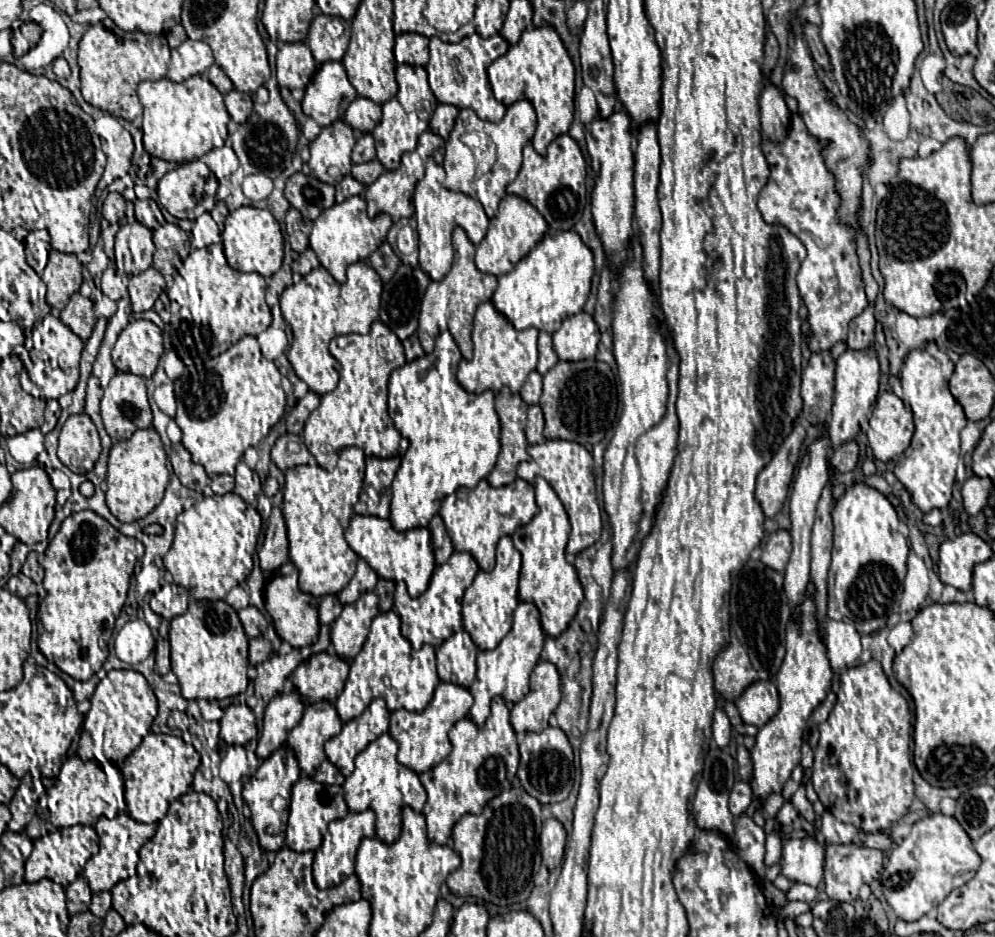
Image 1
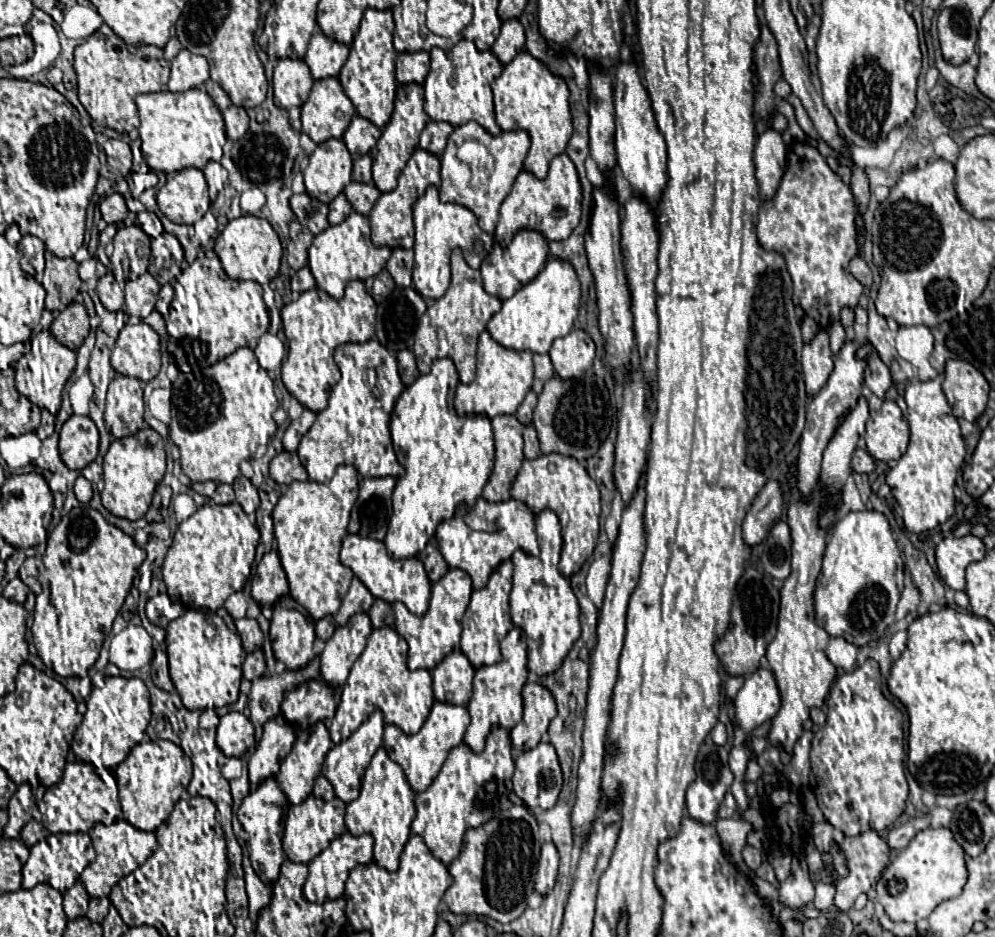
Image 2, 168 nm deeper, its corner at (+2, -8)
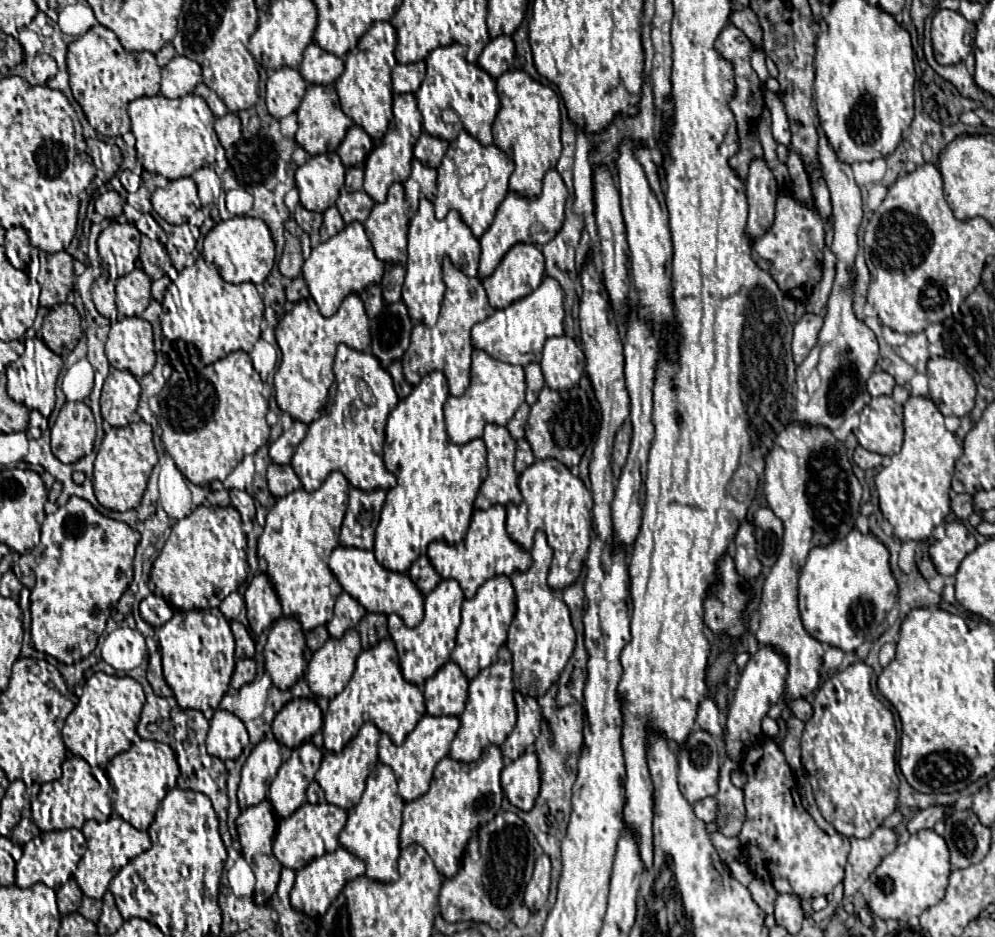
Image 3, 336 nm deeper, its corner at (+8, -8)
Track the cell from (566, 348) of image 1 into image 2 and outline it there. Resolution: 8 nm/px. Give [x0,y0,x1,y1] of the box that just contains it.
[549,329,595,379]

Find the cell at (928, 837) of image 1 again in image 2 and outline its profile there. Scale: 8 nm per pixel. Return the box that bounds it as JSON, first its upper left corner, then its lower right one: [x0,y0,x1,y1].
[877,827,967,921]

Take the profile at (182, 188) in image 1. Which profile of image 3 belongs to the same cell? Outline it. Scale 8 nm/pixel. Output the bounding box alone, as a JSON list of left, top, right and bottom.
[151,177,201,225]

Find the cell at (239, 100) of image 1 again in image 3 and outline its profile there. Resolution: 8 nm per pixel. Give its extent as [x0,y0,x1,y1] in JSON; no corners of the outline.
[215,113,241,149]

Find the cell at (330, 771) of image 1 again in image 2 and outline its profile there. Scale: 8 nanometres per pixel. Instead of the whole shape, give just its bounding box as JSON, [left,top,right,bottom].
[313,775,335,801]

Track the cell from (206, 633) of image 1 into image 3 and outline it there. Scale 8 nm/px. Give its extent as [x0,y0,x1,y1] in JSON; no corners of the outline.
[155,609,235,711]

